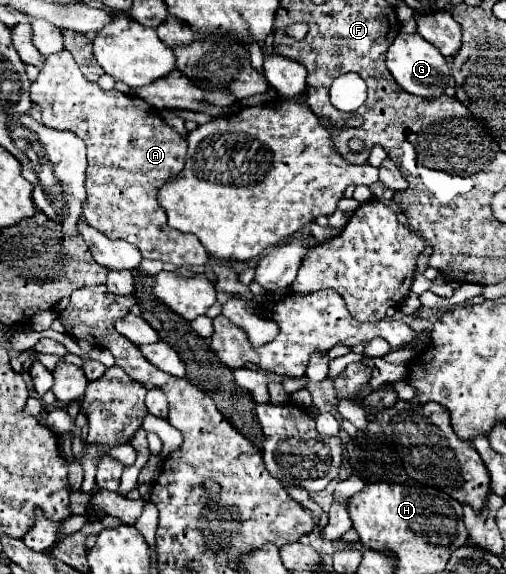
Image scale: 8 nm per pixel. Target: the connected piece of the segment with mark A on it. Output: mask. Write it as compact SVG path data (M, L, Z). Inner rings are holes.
M68 50L50 54L44 60L40 76L30 86L30 100L40 106L42 122L50 128L66 128L76 132L88 146L88 170L86 170L86 202L84 218L94 228L102 230L110 238L122 238L140 248L144 258L154 258L170 262L174 266L202 266L208 260L208 254L200 240L192 234L182 234L172 230L166 224L164 208L158 206L158 190L164 186L166 178L176 176L184 168L186 158L186 138L172 130L164 118L148 106L142 98L122 94L118 90L102 90L96 82L90 82L74 62Z

